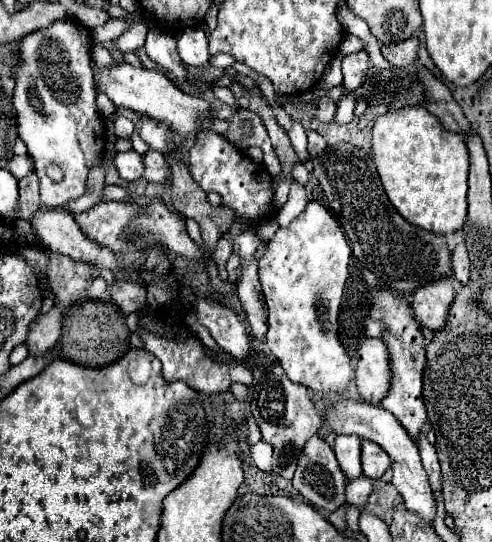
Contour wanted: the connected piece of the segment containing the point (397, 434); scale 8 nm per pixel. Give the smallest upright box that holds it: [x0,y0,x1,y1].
[324,395,436,525]

